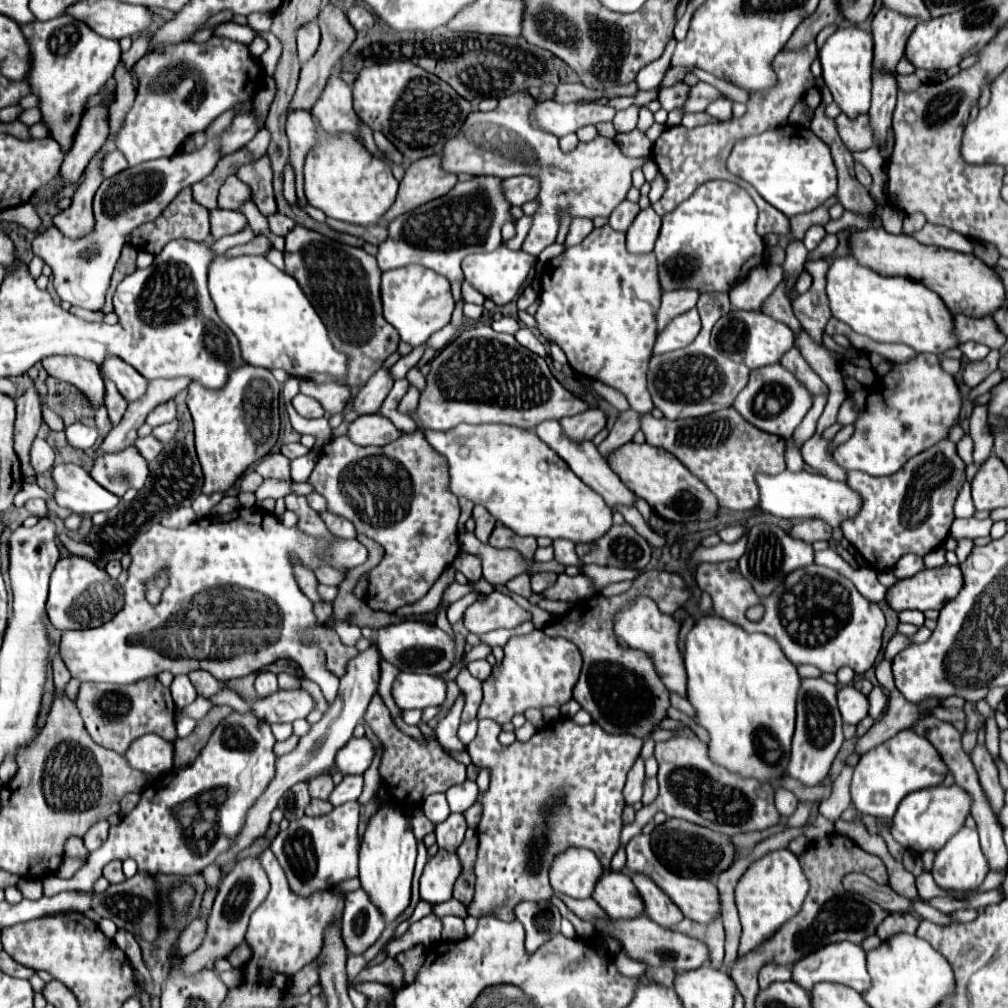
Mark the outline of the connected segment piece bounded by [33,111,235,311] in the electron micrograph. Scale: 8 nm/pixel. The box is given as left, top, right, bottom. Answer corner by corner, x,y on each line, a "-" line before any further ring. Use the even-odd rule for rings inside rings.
235,111
223,113
207,129
209,141
201,151
177,153
173,157
145,161
137,167
127,167
125,171
105,179
93,199
93,213
95,213
93,231
83,235
81,239
63,237
55,225
51,225
35,235
33,253
39,255
53,269
53,287
61,301
69,301
71,305
77,305
77,307
83,307
89,311
99,311
103,307
105,291
109,287
111,273
119,259
119,253
121,253
123,245
127,243
127,235
135,227
139,227
147,221
155,221
181,189
195,185
197,181
205,179
215,169
215,165
219,161
217,135
225,127
229,127
233,117
235,117
-
39,235
45,235
45,237
41,239
41,243
35,243
39,239

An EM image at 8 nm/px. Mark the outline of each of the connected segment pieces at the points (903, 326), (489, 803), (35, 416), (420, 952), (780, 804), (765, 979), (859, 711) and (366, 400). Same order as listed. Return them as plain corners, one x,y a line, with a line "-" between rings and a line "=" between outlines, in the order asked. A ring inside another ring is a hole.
851,255
835,259
829,267
827,295
837,319
877,343
905,343
917,353
935,355
943,355
959,345
953,315
937,293
907,277
881,277
873,269
859,265
=
481,719
479,721
479,731
477,731
477,737
467,745
467,753
471,755
473,763
477,767
485,767
489,769
489,775
491,775
491,787
487,793
481,793
479,795
479,803
483,803
483,817
481,817
481,823
479,823
479,829
477,829
477,835
479,835
479,853
477,853
477,861
475,861
475,875
477,875
477,885
475,885
475,897
469,905
469,915
473,917
483,917
483,915
493,915
495,919
499,921
505,921
505,923
511,923
515,919
515,905
521,903
521,901
547,901
551,897
551,885
549,885
549,867
543,867
543,865
549,865
553,861
555,855
559,855
561,851
565,851
567,847
585,847
585,849
591,849
599,863
603,867
609,867
611,863
611,857
615,855
617,847
619,847
619,837
621,837
621,829
623,829
623,821
621,821
621,811
625,807
625,801
623,801
623,785
625,785
625,777
629,773
629,769
633,767
637,755
641,753
641,747
643,747
643,739
637,739
633,735
611,735
607,731
603,731
601,727
597,727
597,723
589,723
589,725
575,725
571,719
557,719
555,723
549,723
547,729
541,729
537,731
527,743
511,743
507,747
503,747
497,739
497,723
493,721
487,721
487,719
=
27,399
23,401
25,407
17,407
17,419
15,419
15,435
13,435
13,443
15,443
15,453
21,461
21,473
25,481
35,483
37,475
29,463
29,451
31,451
31,443
41,427
41,407
39,407
39,399
=
411,947
409,951
401,951
397,957
395,957
403,971
405,971
405,983
413,983
415,981
415,975
417,975
417,969
423,965
425,961
425,947
=
779,788
775,792
774,803
781,816
791,816
797,808
798,799
789,790
=
767,963
759,971
759,987
761,989
765,989
773,981
789,981
789,979
791,979
791,969
775,965
775,963
=
853,685
841,687
837,693
837,699
839,699
839,711
845,723
857,725
863,717
867,717
869,699
861,691
857,691
=
379,369
363,387
361,391
355,395
351,407
359,413
377,413
379,407
383,405
385,397
389,395
391,387
393,387
395,379
391,377
391,371
389,369

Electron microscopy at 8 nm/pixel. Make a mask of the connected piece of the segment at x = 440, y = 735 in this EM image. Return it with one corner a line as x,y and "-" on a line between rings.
463,691
459,693
457,701
453,703
451,711
447,713
447,717
439,723
439,727
435,729
437,739
441,741
441,745
445,745
449,751
463,751
463,743
457,739
457,727
461,724
461,715
465,705
465,695

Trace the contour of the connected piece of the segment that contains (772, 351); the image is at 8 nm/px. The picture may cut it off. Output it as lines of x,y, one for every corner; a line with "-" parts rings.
733,309
727,315
723,315
715,323
711,333
711,343
721,355
745,363
749,369
779,363
779,359
793,347
793,339
795,335
785,323
775,321
773,317
763,315
759,311
739,311
739,309

